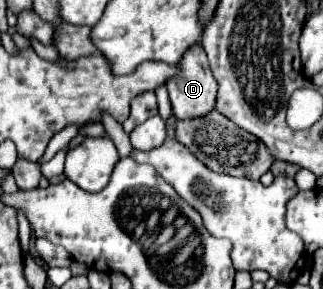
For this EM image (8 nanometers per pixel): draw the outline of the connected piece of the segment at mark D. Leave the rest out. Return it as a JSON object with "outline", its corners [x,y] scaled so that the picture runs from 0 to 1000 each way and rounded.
{"outline":[[[588,163],[588,176],[563,197],[563,218],[551,218],[551,239],[557,253],[514,287],[539,398],[551,412],[632,405],[663,377],[675,287],[650,253],[625,163]]]}

